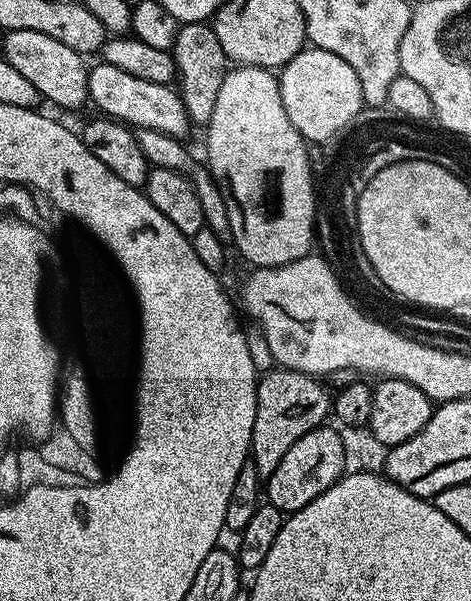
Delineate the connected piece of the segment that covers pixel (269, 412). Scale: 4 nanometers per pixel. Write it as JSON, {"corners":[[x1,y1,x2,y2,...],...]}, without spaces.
{"corners":[[285,368,265,371,258,378,256,418,252,424,250,441,250,458,259,479,265,480,272,472,276,472,276,464,284,460,284,452,288,452,288,448,292,448,292,444,296,444,300,436,323,425,331,414,331,391,315,375,301,374]]}

